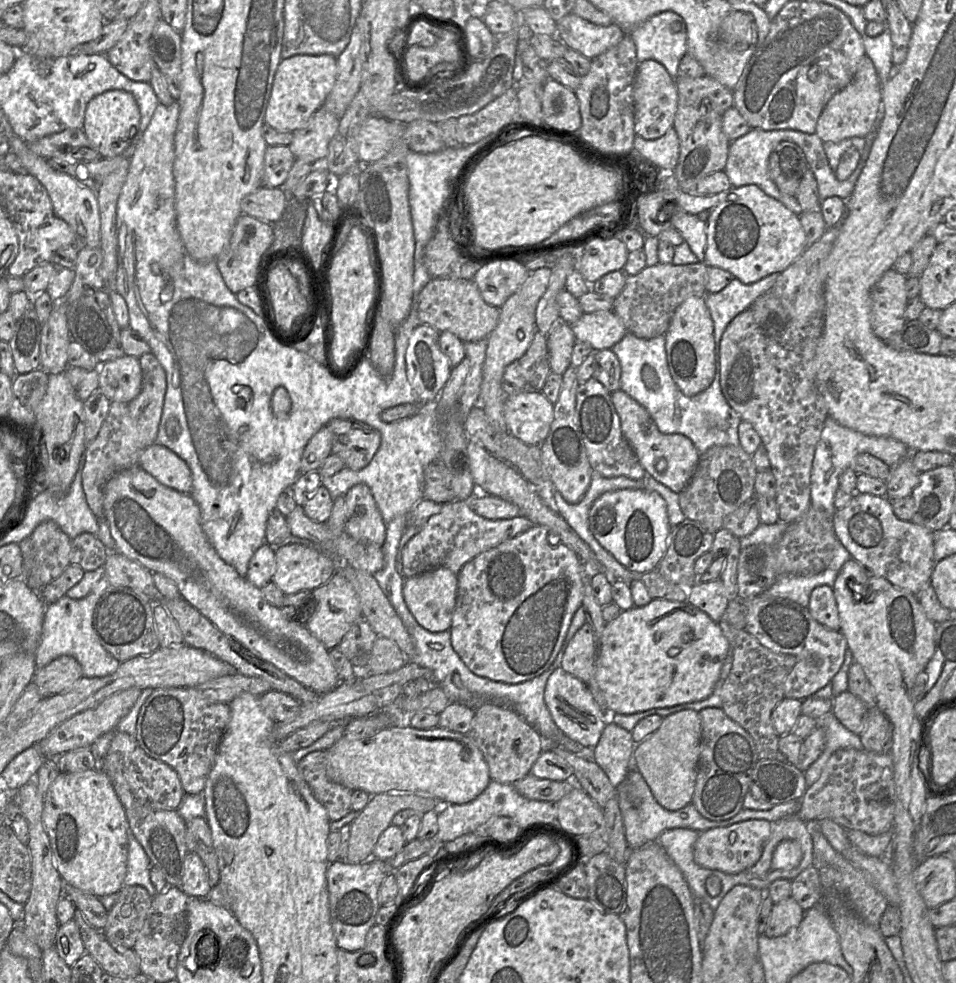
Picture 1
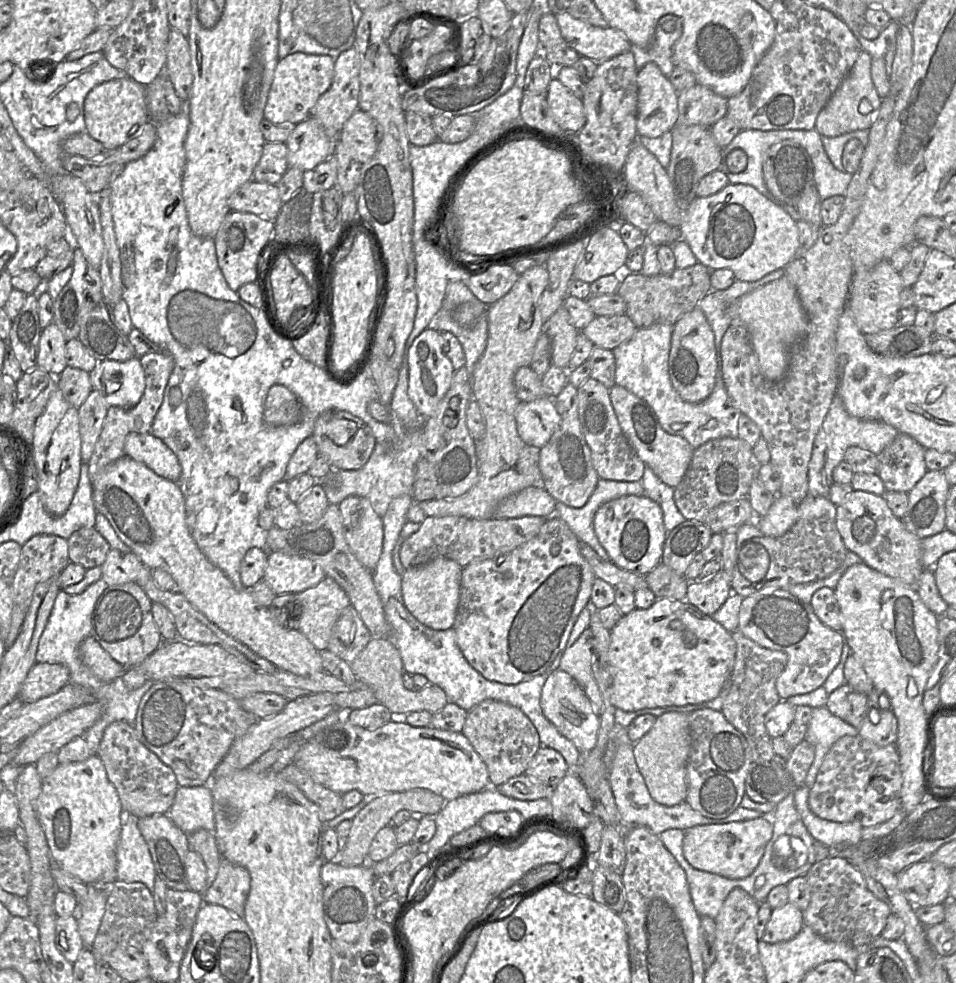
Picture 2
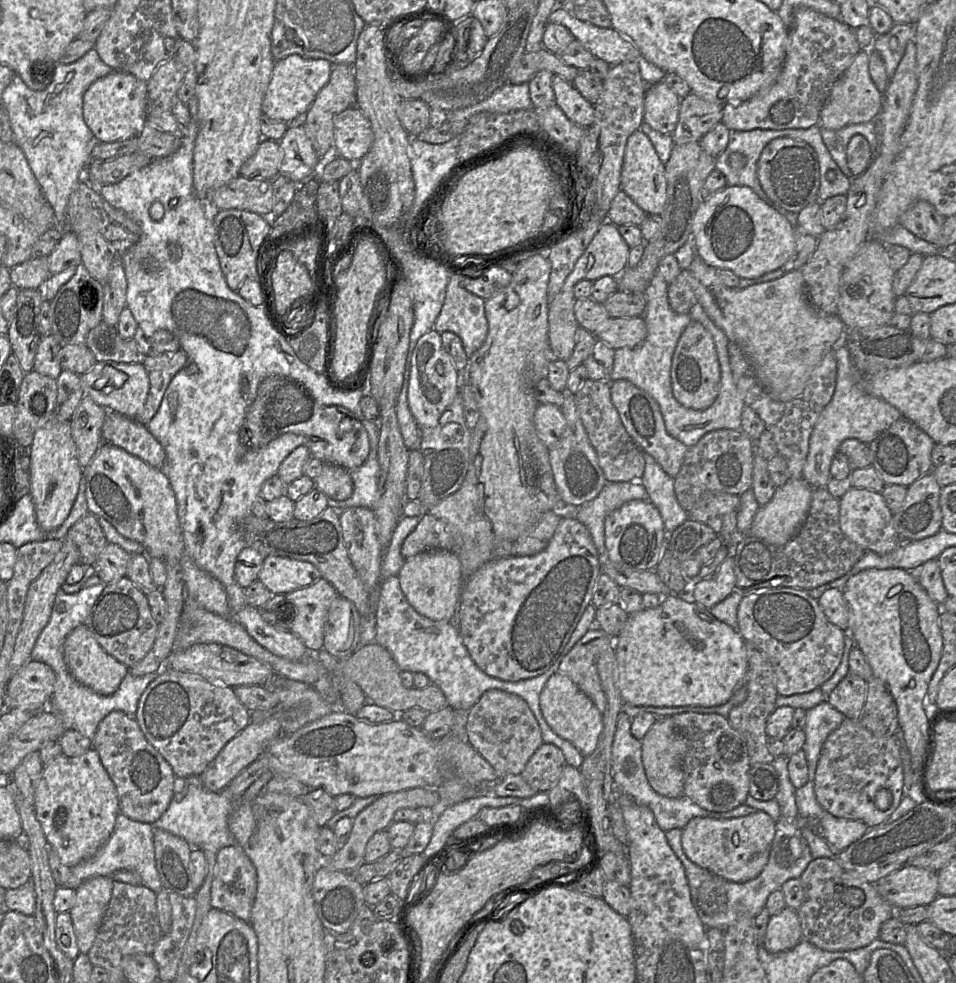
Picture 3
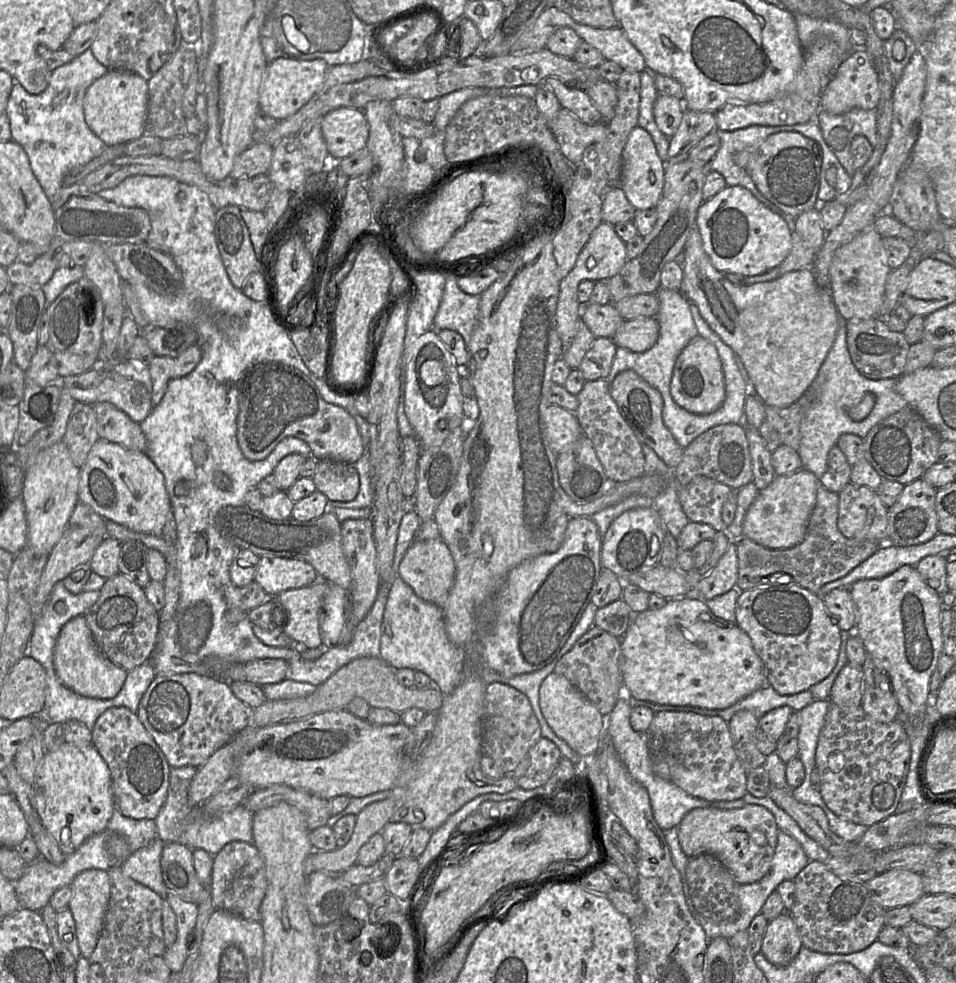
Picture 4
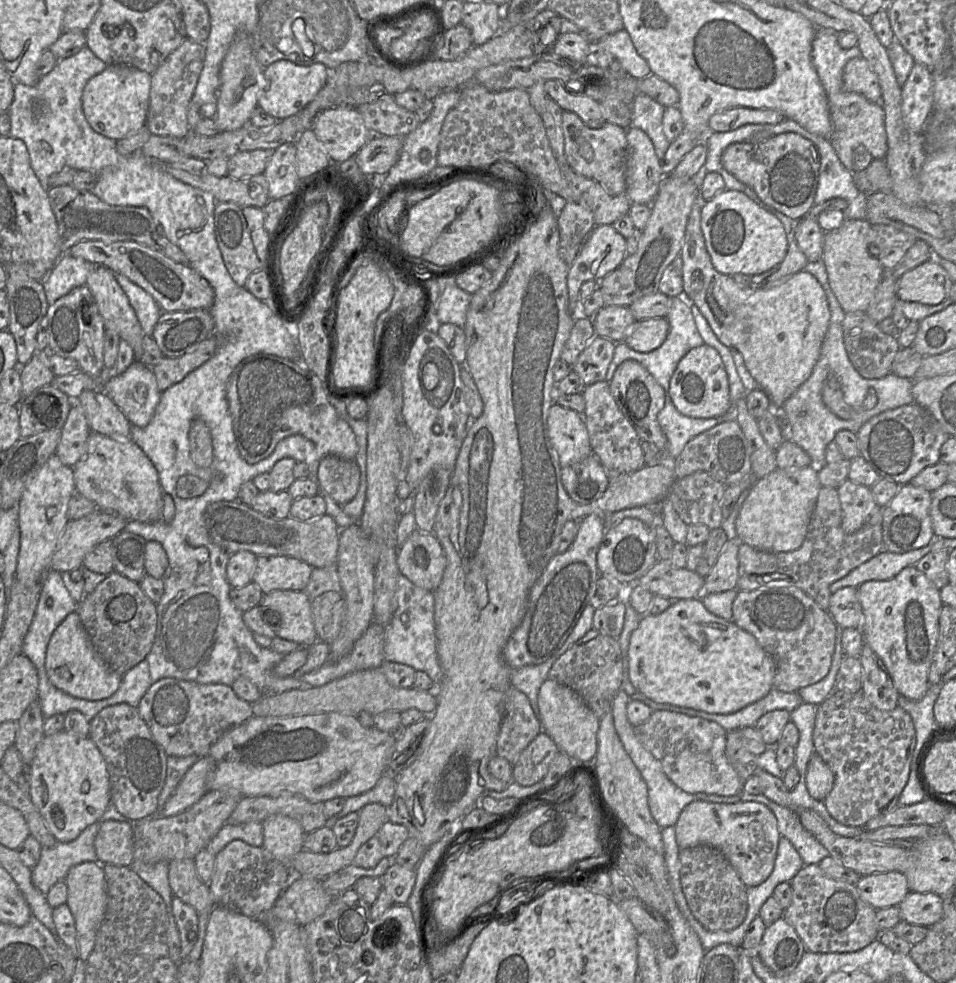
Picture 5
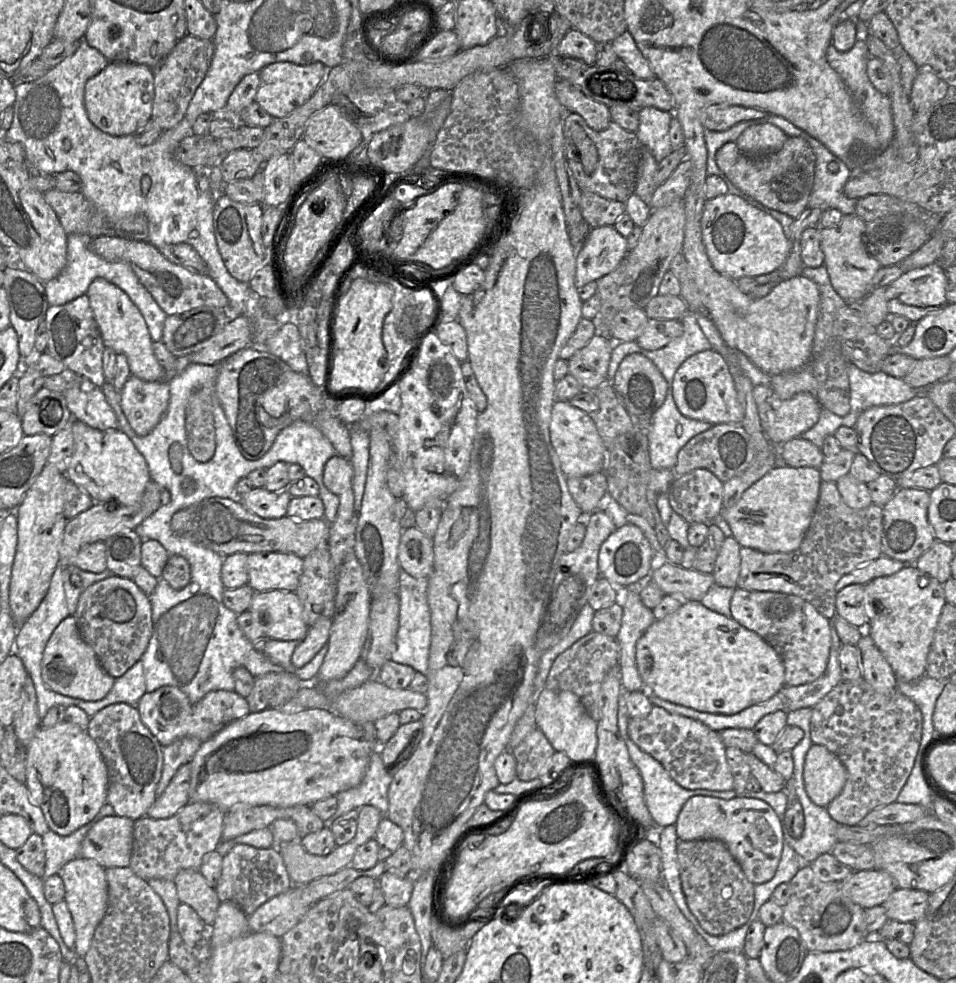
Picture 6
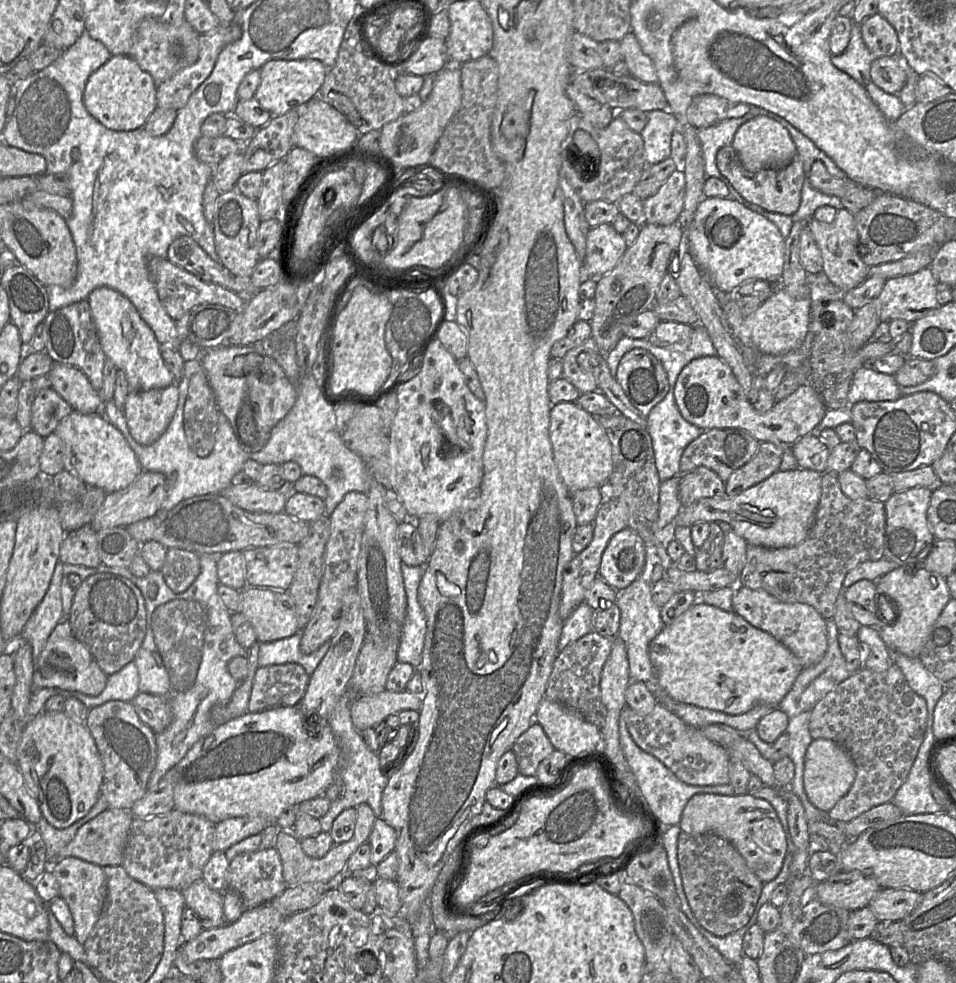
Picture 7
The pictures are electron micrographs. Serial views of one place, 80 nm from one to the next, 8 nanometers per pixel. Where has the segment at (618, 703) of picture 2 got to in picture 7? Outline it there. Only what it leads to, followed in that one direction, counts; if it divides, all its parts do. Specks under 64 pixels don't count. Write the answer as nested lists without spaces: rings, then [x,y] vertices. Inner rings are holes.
[[[699,599],[651,641],[649,658],[655,685],[674,701],[729,715],[744,714],[761,705],[778,708],[803,669],[796,656],[772,635],[755,628],[734,611],[721,610]]]

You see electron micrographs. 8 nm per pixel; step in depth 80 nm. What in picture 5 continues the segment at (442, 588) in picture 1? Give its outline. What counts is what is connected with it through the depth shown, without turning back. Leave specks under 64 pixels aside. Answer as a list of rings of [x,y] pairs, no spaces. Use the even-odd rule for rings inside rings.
[[[417,529],[399,548],[397,566],[414,585],[433,592],[441,584],[446,556],[434,533]]]

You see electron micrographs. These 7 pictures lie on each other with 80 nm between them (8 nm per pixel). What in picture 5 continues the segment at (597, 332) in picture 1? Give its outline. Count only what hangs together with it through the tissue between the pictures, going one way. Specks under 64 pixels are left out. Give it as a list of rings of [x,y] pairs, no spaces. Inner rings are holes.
[[[650,318],[636,321],[624,339],[631,349],[640,353],[648,353],[659,348],[669,333],[666,318]]]

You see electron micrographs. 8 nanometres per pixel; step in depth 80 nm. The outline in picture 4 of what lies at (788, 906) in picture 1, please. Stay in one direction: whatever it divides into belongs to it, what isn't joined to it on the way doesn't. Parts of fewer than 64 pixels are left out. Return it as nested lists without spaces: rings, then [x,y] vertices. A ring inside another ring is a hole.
[[[787,911],[768,922],[761,952],[772,964],[789,965],[802,948],[796,923]]]

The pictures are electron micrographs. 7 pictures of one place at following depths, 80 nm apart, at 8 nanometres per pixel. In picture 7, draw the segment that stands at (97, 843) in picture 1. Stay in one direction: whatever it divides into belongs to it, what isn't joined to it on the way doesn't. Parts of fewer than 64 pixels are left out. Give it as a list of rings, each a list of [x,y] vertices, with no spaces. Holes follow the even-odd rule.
[[[43,711],[30,718],[23,728],[16,755],[27,789],[36,799],[43,817],[57,829],[68,828],[86,816],[101,796],[103,763],[96,742],[85,723],[72,719],[64,711]]]

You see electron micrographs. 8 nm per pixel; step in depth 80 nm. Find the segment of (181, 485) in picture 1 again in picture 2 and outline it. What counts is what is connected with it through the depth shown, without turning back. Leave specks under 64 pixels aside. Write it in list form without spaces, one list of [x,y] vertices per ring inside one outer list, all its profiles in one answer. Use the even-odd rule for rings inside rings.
[[[130,433],[124,443],[125,456],[141,462],[158,476],[177,482],[182,469],[174,452],[151,433]]]

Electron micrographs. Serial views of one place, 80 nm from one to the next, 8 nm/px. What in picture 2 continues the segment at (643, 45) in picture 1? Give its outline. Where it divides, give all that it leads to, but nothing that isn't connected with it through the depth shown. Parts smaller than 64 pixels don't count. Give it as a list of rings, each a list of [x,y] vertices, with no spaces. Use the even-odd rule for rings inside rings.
[[[667,14],[660,18],[655,29],[653,41],[648,48],[631,46],[637,72],[649,62],[654,62],[666,77],[669,77],[673,71],[675,67],[673,48],[682,34],[682,18],[679,17],[681,24],[678,24],[675,32],[672,35],[667,35],[662,29],[666,16]]]

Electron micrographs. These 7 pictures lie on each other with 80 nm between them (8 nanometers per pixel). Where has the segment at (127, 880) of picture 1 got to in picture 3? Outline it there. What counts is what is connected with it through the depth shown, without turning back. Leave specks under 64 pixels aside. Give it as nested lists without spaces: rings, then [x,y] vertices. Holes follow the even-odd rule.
[[[120,812],[117,815],[113,833],[99,851],[105,851],[104,858],[109,861],[112,874],[121,869],[135,871],[141,876],[142,885],[158,893],[164,887],[156,869],[154,827],[154,824],[132,820]]]

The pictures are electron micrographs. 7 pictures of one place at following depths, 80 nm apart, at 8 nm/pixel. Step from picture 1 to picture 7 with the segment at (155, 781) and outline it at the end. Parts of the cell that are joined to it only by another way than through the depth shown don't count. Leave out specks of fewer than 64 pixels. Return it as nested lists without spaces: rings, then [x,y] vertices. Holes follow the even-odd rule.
[[[119,700],[89,709],[85,725],[96,742],[103,763],[101,796],[109,808],[130,810],[148,791],[157,760],[155,733],[142,723],[131,702]]]

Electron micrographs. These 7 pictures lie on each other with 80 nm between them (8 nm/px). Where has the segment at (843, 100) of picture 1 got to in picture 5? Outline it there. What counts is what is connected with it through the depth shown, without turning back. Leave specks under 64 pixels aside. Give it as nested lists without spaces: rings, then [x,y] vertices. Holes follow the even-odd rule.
[[[862,56],[847,62],[843,70],[842,85],[845,91],[860,94],[871,102],[881,101],[878,77]]]

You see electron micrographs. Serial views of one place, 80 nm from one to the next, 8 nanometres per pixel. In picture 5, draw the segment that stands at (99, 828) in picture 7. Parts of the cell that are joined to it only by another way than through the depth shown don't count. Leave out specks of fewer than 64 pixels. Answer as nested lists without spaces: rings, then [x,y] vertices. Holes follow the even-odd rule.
[[[103,822],[95,837],[94,847],[99,864],[129,867],[134,860],[134,829],[131,822]]]

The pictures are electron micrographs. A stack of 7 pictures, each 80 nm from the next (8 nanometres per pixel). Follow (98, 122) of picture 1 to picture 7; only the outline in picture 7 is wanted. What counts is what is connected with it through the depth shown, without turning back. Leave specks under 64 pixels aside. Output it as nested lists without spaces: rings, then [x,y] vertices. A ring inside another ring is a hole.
[[[115,55],[87,79],[83,103],[88,113],[104,127],[130,131],[143,127],[156,108],[156,84],[139,64],[127,55]]]

